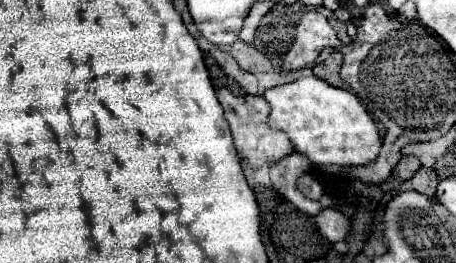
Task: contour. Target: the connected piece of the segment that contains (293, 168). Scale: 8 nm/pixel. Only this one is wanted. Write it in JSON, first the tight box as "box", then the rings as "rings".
{"box":[271,152,323,216],"rings":[[[293,152],[289,158],[283,158],[281,162],[271,164],[271,182],[273,182],[273,188],[279,190],[293,206],[315,216],[323,210],[321,202],[315,202],[303,196],[297,191],[296,186],[297,178],[303,176],[307,170],[311,170],[311,166],[313,164],[309,162],[309,158],[305,158],[299,152]]]}

